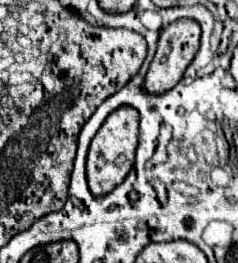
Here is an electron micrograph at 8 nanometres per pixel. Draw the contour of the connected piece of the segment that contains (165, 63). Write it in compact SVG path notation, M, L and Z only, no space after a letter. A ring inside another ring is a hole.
M182 18L182 20L172 22L170 26L166 26L160 34L158 50L154 54L154 60L152 60L152 64L146 72L144 92L146 94L164 94L164 92L172 90L172 86L176 86L176 82L180 82L184 70L188 68L188 64L196 56L198 46L200 46L200 26L198 26L198 22Z

